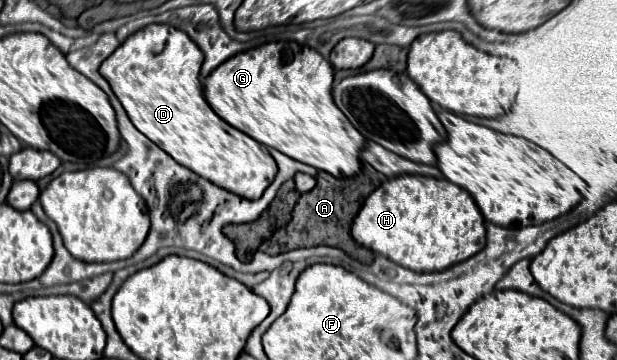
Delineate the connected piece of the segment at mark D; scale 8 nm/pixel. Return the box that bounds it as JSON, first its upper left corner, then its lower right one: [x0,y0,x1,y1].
[101,24,277,200]

